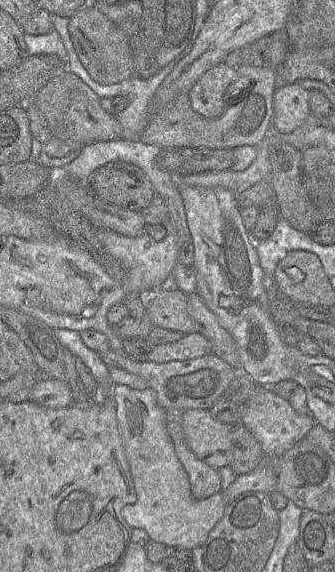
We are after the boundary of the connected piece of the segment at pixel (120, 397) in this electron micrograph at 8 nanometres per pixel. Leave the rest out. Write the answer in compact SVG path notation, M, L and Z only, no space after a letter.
M116 384L111 392L125 457L130 467L137 500L122 509L132 528L144 529L153 541L192 550L202 546L209 532L222 518L226 502L222 492L205 500L194 498L188 475L178 459L167 431L166 410L158 404L155 391Z

